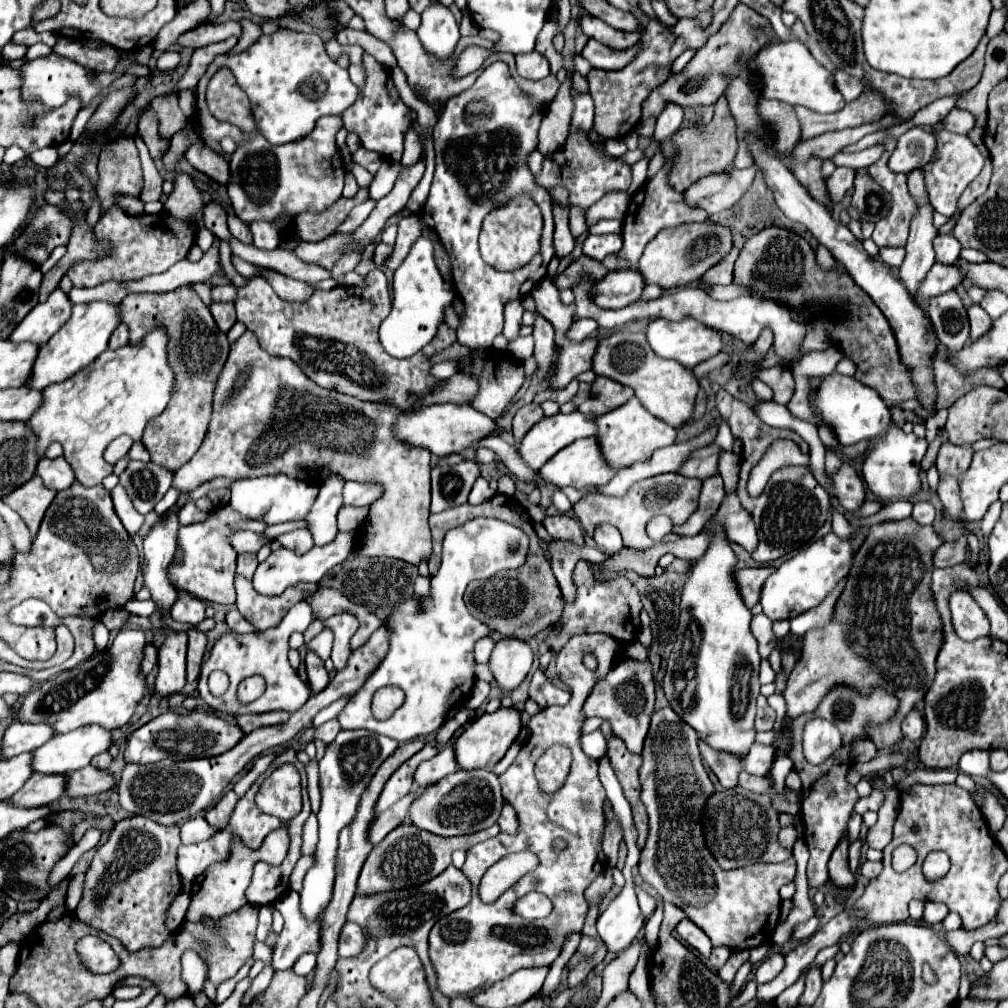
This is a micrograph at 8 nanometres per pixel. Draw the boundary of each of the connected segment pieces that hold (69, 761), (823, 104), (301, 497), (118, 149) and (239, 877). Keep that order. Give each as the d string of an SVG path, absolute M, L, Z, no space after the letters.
M85 725L71 733L55 735L33 753L33 771L71 773L83 769L91 759L113 745L111 731L101 725Z
M801 41L771 43L769 47L757 53L749 69L763 79L761 81L763 97L785 101L789 105L801 105L815 113L835 113L845 107L845 99L835 87L833 75L819 61L815 61L815 57Z
M267 475L267 477L255 477L255 479L243 479L231 485L231 505L241 515L261 519L267 525L283 523L283 521L297 521L307 517L311 511L311 505L315 503L319 487L307 485L307 481L295 481L287 475Z
M121 139L107 145L99 157L99 185L97 197L101 201L101 213L115 205L119 195L139 197L143 189L139 153L133 139Z
M233 837L231 841L231 853L225 861L219 861L215 865L209 865L207 871L195 881L195 885L191 891L191 902L187 911L187 919L197 923L203 915L209 915L213 919L217 919L217 923L221 923L227 915L239 911L239 907L243 907L247 903L245 899L245 891L251 883L251 871L253 865L259 861L257 851L245 847L237 837Z

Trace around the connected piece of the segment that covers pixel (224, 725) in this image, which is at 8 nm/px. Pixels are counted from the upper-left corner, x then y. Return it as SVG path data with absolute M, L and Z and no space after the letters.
M195 709L187 715L177 715L173 711L167 711L155 719L151 719L141 729L133 731L127 741L125 749L125 761L127 763L155 763L161 759L199 759L199 757L215 757L225 753L227 749L235 747L237 741L243 737L243 731L235 725L229 725L227 721L219 719L213 713L205 713L201 709Z

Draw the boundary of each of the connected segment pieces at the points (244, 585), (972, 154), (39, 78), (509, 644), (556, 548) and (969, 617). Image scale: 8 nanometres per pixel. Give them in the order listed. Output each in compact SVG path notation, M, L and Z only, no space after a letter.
M235 577L235 589L237 589L237 609L239 613L257 629L269 629L279 625L279 621L285 617L285 613L303 597L303 591L317 589L317 585L295 585L287 588L280 596L259 595L251 581L245 577Z
M945 129L937 133L937 147L935 149L937 149L937 159L933 159L931 163L923 165L921 173L925 177L925 187L929 191L929 201L931 201L933 209L939 211L945 217L951 217L955 213L955 205L957 205L959 195L979 175L979 171L981 171L981 167L985 163L985 157L971 143L969 137L949 133Z
M51 53L49 57L43 59L35 59L35 61L27 61L23 67L23 95L29 97L39 97L45 101L45 105L51 107L59 107L63 105L69 97L79 97L83 101L83 105L89 105L99 93L103 93L115 79L113 73L89 73L83 65L59 57L55 53Z
M501 639L491 653L491 671L501 689L515 689L523 683L533 665L533 651L521 639Z
M555 541L553 545L549 545L551 549L551 567L553 573L559 581L559 587L563 591L563 599L567 603L575 601L575 583L573 583L573 571L577 561L585 559L593 563L600 563L611 555L609 553L601 553L595 547L577 547L571 545L567 541Z
M955 591L949 599L949 605L953 613L953 627L963 641L975 641L991 635L991 625L985 611L969 593Z

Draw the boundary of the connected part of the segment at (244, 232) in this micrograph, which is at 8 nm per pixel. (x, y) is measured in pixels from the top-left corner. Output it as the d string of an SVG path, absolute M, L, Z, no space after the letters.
M229 215L229 217L227 217L227 225L229 225L231 235L233 235L235 239L239 239L241 243L251 243L251 241L253 241L253 239L251 239L251 231L249 231L249 227L247 227L247 223L239 221L239 217Z

